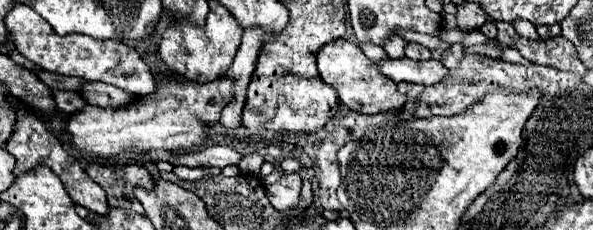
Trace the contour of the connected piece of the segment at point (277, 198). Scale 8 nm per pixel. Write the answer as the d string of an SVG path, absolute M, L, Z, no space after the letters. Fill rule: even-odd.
M284 174L276 184L266 186L266 196L276 210L288 210L294 208L300 200L300 186L300 174Z

